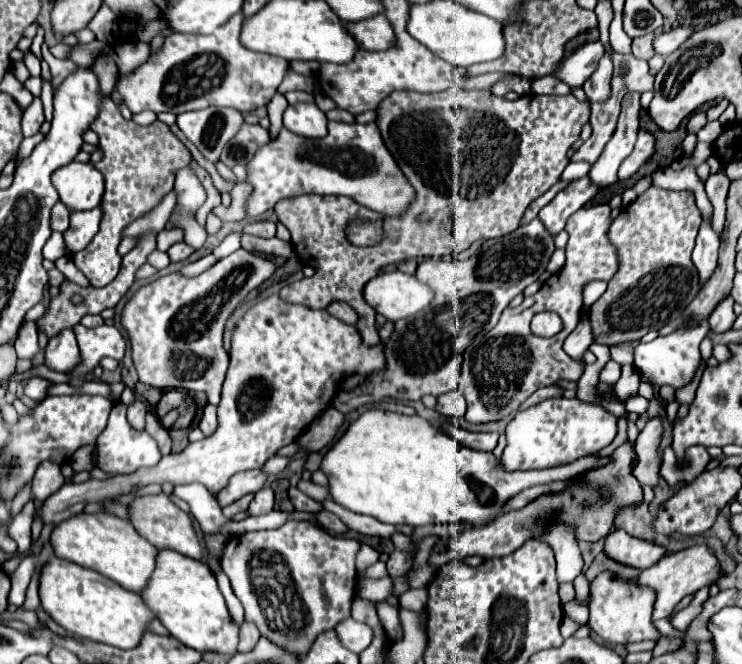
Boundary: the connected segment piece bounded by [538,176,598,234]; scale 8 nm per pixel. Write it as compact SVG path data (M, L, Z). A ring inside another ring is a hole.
M584 176L580 180L574 180L568 188L558 192L550 204L546 204L540 210L538 218L550 234L558 234L560 230L564 230L568 216L574 214L578 208L582 208L596 192L598 192L598 186L594 186L590 178Z

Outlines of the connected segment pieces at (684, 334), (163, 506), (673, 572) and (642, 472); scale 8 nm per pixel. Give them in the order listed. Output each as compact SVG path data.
M702 322L694 328L680 328L668 336L658 336L656 340L648 342L648 344L638 344L634 348L634 364L636 368L642 372L642 380L644 382L656 382L658 386L662 384L670 384L676 390L682 388L684 384L688 384L700 364L700 342L702 338L708 334L708 324Z
M166 494L134 498L128 504L128 518L130 518L130 524L134 526L134 530L142 538L146 538L150 544L154 544L158 550L170 548L170 550L176 550L176 552L180 552L184 556L200 560L202 542L200 542L200 536L198 536L198 532L194 528L192 518L186 512L182 512L178 506L174 506L172 500Z
M698 544L698 546L690 546L686 550L680 550L676 554L666 554L658 564L654 564L652 568L646 568L638 578L634 578L640 584L652 586L656 590L656 606L654 606L654 620L658 618L666 618L670 616L670 612L676 608L676 604L684 598L690 596L694 592L698 592L704 586L712 586L716 584L720 578L724 576L722 568L720 568L720 560L716 558L714 550L708 548L706 544Z
M654 416L648 420L648 424L644 426L644 430L638 434L636 440L636 452L638 452L638 466L634 468L634 476L650 486L656 488L658 486L658 470L660 470L660 462L662 456L658 452L660 440L662 440L662 418Z

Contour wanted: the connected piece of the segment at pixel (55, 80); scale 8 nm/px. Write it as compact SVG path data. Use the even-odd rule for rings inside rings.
M44 42L41 46L42 56L48 66L50 66L50 74L52 74L52 92L58 90L58 86L64 82L64 78L68 74L74 74L76 72L76 64L72 60L56 60L50 52L48 52L48 45Z

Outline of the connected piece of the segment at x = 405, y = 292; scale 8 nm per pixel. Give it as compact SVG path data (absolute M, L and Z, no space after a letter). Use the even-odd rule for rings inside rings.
M400 270L382 272L366 282L364 300L386 320L400 320L426 308L432 300L428 286L416 282L414 276Z

